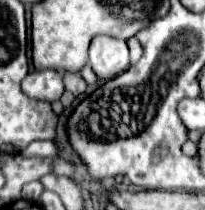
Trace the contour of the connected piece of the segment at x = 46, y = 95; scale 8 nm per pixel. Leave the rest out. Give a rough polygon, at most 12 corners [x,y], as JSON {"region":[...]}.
{"region":[[34,70],[22,90],[52,102],[64,92],[62,72]]}

